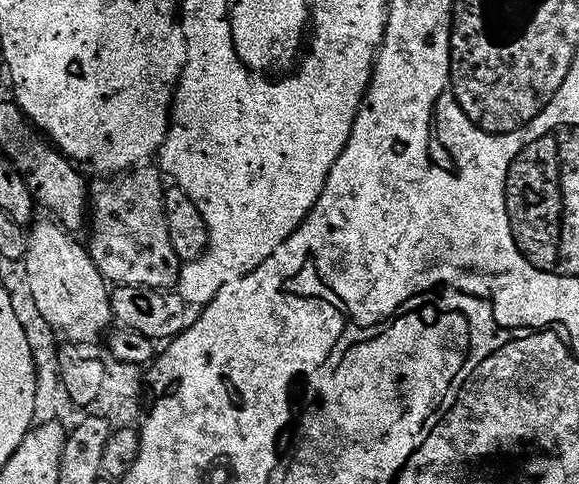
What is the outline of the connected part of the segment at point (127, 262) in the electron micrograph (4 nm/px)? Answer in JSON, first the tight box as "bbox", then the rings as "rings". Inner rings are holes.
{"bbox":[87,167,183,291],"rings":[[[145,167],[126,176],[120,185],[117,179],[97,179],[91,185],[91,229],[93,238],[87,241],[87,248],[95,267],[104,275],[110,286],[126,285],[169,291],[181,280],[183,262],[171,247],[171,235],[165,214],[165,189],[161,185],[162,174],[156,168]]]}

